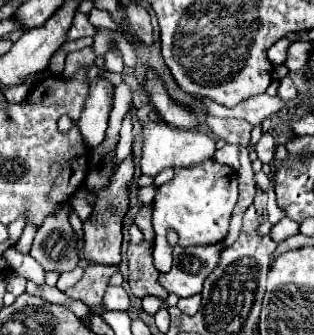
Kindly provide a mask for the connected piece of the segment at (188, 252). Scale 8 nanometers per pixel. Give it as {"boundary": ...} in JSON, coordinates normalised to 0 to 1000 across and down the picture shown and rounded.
{"boundary":[[[707,728],[561,740],[567,782],[554,782],[535,818],[510,818],[510,848],[529,872],[573,890],[637,878],[656,824],[694,794],[701,734]]]}

